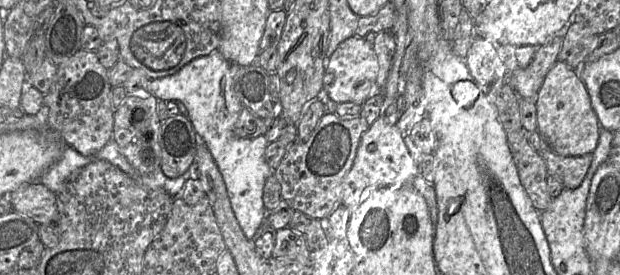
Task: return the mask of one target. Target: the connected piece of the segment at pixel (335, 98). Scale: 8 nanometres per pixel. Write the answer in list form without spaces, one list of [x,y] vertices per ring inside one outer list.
[[[354,35],[340,43],[325,66],[324,90],[336,105],[345,102],[363,104],[378,93],[378,58],[373,45],[366,38]]]

